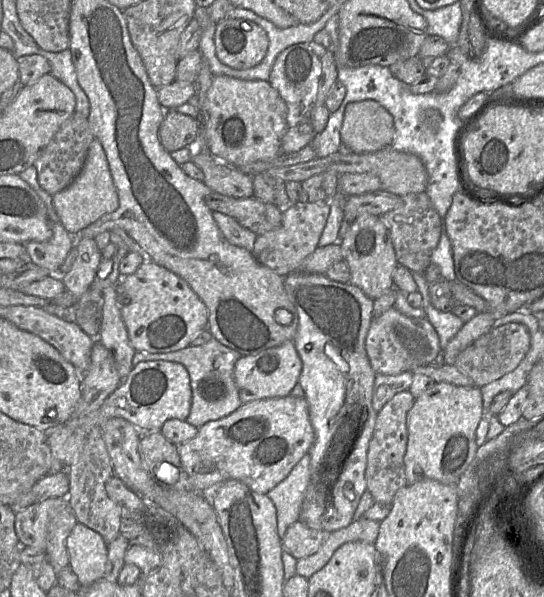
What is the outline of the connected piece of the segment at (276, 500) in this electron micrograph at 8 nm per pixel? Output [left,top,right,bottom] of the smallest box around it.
[267,453,311,539]

